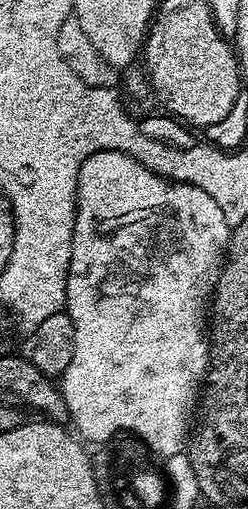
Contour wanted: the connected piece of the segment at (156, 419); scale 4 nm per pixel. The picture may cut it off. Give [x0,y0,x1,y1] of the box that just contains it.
[59,149,231,459]

